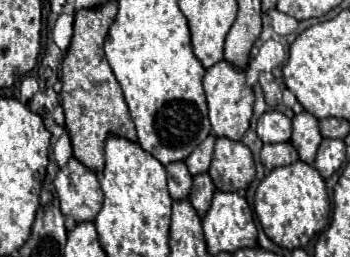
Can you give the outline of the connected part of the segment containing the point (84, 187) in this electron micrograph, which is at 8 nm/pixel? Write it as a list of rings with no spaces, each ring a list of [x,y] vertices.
[[[75,157],[57,173],[55,191],[61,201],[61,213],[73,217],[75,225],[93,221],[103,207],[103,191],[97,175],[83,167]]]

